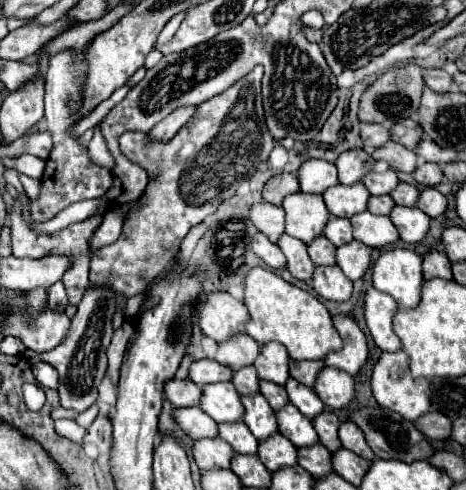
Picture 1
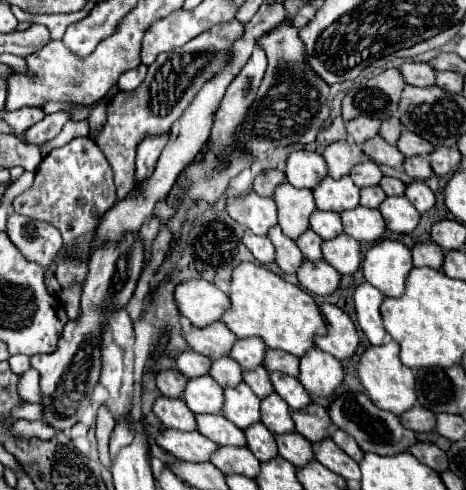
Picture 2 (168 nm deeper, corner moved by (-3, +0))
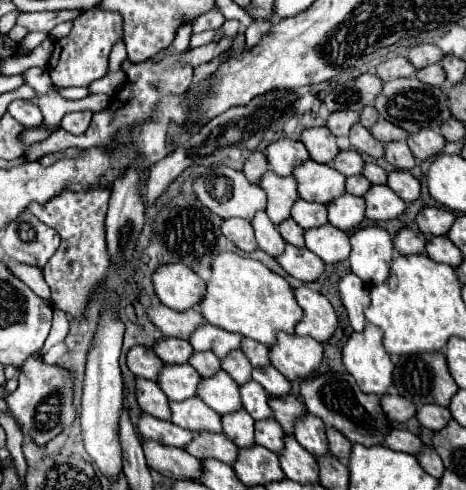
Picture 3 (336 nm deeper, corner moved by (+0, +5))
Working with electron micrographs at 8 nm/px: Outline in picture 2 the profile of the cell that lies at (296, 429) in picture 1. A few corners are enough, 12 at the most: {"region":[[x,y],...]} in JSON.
{"region":[[278,394],[260,400],[260,422],[274,434],[294,432]]}

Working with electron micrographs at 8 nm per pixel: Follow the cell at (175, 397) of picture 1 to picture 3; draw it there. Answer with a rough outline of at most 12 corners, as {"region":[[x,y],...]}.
{"region":[[141,345],[127,353],[127,365],[137,377],[155,381],[163,361]]}

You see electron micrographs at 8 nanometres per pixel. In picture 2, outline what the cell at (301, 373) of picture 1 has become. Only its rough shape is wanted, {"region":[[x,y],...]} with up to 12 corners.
{"region":[[266,350],[268,372],[298,374],[298,358],[282,350]]}

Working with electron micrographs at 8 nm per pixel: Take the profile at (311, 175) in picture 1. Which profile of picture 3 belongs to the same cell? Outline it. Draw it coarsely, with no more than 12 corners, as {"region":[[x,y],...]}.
{"region":[[279,139],[265,151],[271,171],[291,177],[309,161],[301,141]]}

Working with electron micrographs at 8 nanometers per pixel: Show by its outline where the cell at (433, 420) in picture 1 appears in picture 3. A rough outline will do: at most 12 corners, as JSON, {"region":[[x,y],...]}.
{"region":[[383,395],[381,407],[395,423],[407,423],[417,409],[401,395]]}

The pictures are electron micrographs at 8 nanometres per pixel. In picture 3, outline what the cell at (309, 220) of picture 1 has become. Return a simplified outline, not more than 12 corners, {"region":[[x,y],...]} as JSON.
{"region":[[265,173],[267,215],[275,225],[291,217],[297,181]]}

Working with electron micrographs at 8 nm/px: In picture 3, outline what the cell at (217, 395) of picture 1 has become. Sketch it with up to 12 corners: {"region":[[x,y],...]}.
{"region":[[165,365],[157,383],[169,401],[195,397],[191,365]]}

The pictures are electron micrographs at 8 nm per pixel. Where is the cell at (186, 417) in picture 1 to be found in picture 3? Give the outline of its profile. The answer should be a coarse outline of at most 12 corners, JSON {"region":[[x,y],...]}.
{"region":[[137,379],[143,413],[171,419],[171,407],[155,381]]}

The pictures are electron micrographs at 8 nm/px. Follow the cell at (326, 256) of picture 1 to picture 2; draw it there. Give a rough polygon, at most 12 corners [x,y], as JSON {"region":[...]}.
{"region":[[312,230],[296,238],[308,260],[320,260],[322,238]]}

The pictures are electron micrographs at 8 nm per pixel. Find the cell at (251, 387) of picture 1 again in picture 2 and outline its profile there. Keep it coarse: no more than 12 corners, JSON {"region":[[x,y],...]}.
{"region":[[228,356],[214,358],[210,376],[222,386],[238,386],[242,368]]}

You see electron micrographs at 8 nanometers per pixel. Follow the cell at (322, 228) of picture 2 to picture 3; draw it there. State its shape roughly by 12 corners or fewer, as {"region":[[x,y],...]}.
{"region":[[299,199],[291,219],[303,229],[327,225],[327,205]]}

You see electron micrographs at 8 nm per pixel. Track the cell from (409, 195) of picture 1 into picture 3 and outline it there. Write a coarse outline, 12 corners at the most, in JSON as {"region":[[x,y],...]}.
{"region":[[367,163],[363,175],[373,185],[387,183],[387,171],[377,163]]}

